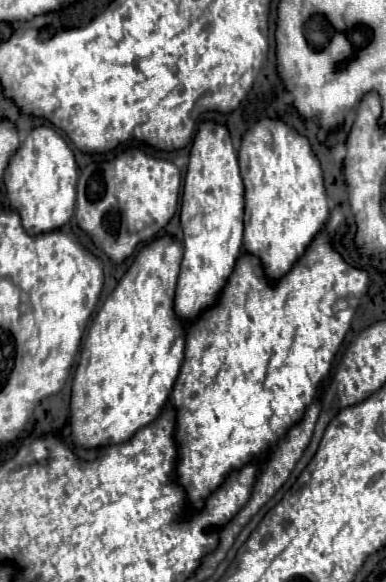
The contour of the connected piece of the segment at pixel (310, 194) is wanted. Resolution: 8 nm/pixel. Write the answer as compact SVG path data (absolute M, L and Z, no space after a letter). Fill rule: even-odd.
M271 118L259 120L243 136L239 168L245 184L243 252L257 256L265 276L275 284L305 254L305 248L319 236L329 218L321 168L309 140Z

